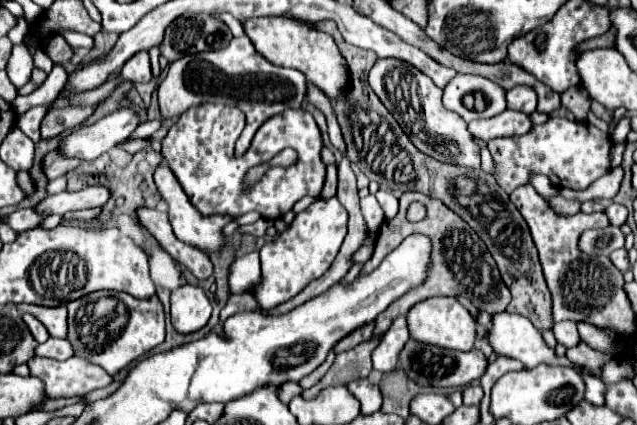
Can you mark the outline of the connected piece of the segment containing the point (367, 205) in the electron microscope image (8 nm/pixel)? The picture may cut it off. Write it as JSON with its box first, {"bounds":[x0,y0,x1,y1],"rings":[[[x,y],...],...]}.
{"bounds":[360,194,384,238],"rings":[[[372,194],[360,200],[360,210],[362,210],[362,216],[364,216],[364,220],[366,220],[368,236],[374,238],[376,232],[378,232],[378,224],[384,220],[384,212],[382,212],[380,204],[376,202],[376,198],[374,198]]]}

